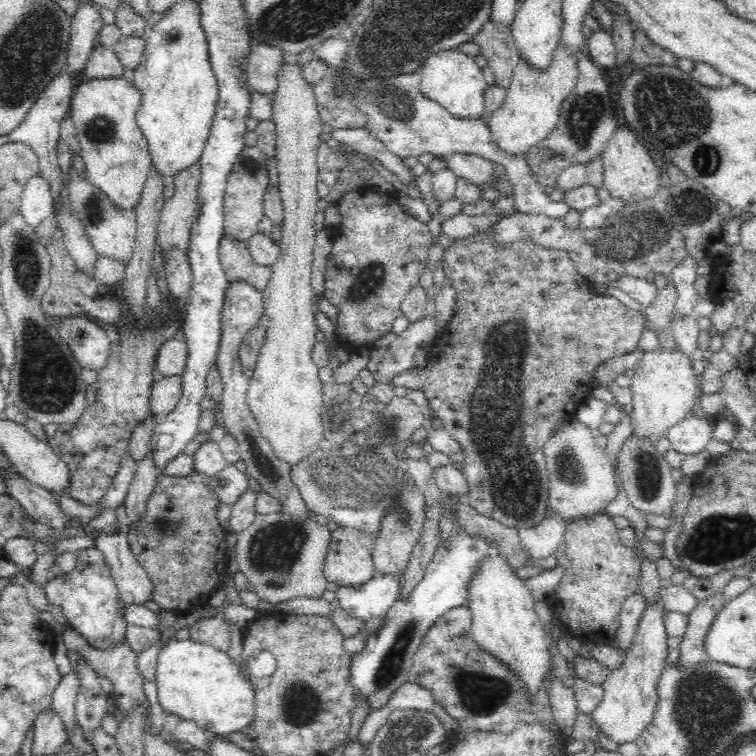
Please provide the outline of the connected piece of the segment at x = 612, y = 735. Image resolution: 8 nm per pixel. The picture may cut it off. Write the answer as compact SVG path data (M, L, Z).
M660 601L656 605L648 605L642 621L636 630L636 636L626 652L622 666L611 671L601 684L603 695L591 712L596 730L602 732L606 739L616 742L618 747L635 740L652 722L659 699L657 684L666 663L666 638L664 628L666 608Z

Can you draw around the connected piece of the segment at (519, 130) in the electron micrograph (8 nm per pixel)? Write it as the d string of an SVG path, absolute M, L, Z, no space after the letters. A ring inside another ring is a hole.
M560 46L554 52L552 63L546 71L536 71L520 60L507 86L504 102L500 108L488 113L485 118L492 143L510 156L526 158L526 154L534 146L547 140L557 128L562 102L568 98L577 83L577 62L578 58L572 57Z

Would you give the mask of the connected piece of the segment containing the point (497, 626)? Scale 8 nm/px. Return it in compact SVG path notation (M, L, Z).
M494 551L479 561L477 569L466 583L465 606L470 610L471 633L478 646L510 665L526 683L532 699L537 694L541 680L550 670L548 641L542 622L535 612L537 601L524 579L506 561L506 556Z

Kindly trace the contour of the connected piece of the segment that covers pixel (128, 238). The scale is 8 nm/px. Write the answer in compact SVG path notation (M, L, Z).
M74 165L69 168L67 174L70 174L70 199L72 199L70 203L74 207L74 213L82 221L94 250L100 256L119 260L126 267L133 255L134 244L138 238L137 214L134 210L116 208L102 190L84 182L80 175L76 174Z

